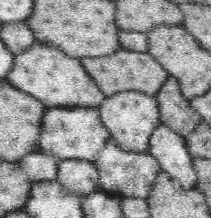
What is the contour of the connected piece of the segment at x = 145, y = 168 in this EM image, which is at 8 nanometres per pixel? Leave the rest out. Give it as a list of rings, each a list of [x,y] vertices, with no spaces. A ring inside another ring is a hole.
[[[108,141],[100,151],[98,159],[94,161],[99,173],[100,191],[113,191],[126,197],[147,198],[153,189],[156,177],[162,171],[162,167],[148,152],[137,153],[121,149],[115,141]]]

